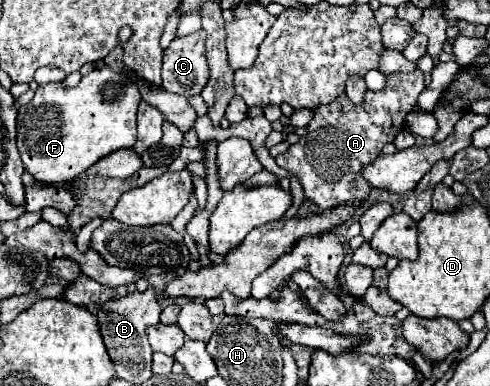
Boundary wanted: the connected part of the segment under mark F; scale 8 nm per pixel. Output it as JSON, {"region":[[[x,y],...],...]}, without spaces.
{"region":[[[107,66],[97,68],[91,74],[83,76],[75,88],[63,88],[61,82],[39,86],[33,100],[25,104],[17,114],[17,148],[25,170],[37,182],[43,184],[69,182],[87,172],[89,166],[93,166],[99,158],[121,148],[131,148],[137,138],[135,114],[139,102],[141,94],[137,86],[125,74],[113,72]]]}

